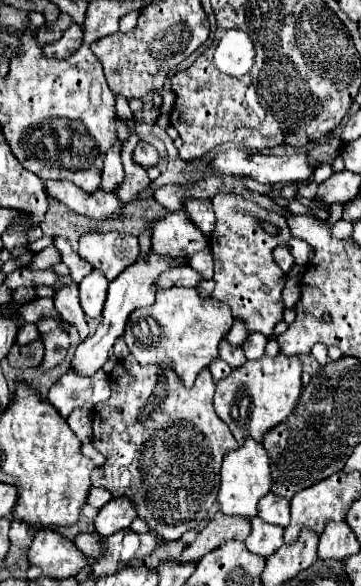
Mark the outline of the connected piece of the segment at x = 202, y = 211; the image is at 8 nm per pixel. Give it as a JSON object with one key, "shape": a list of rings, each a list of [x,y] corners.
{"shape":[[[189,199],[185,201],[183,209],[187,211],[189,219],[209,237],[215,225],[215,213],[211,207],[211,199]]]}

